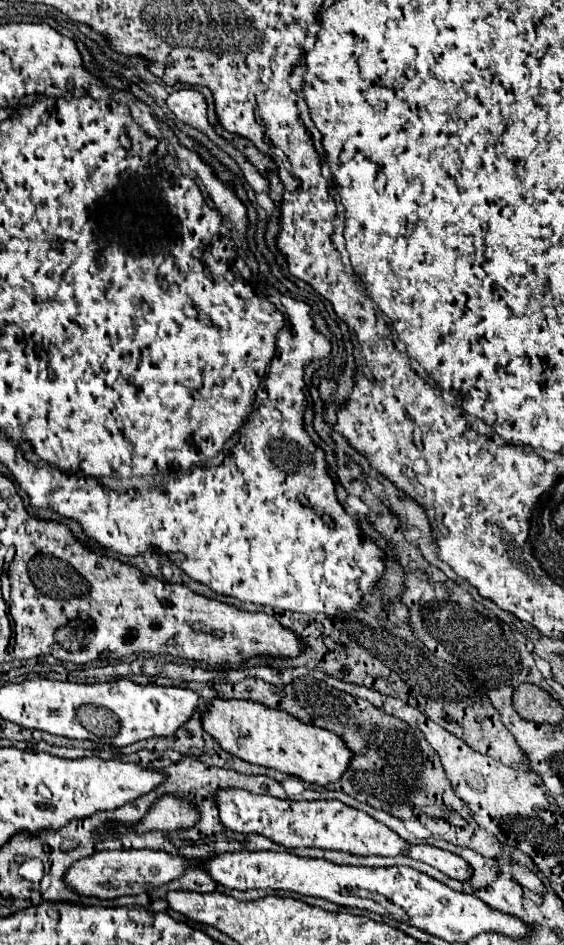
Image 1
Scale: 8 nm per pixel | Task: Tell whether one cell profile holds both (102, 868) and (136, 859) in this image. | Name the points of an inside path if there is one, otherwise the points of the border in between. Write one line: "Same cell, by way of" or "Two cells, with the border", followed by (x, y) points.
Same cell, by way of (100, 864)

